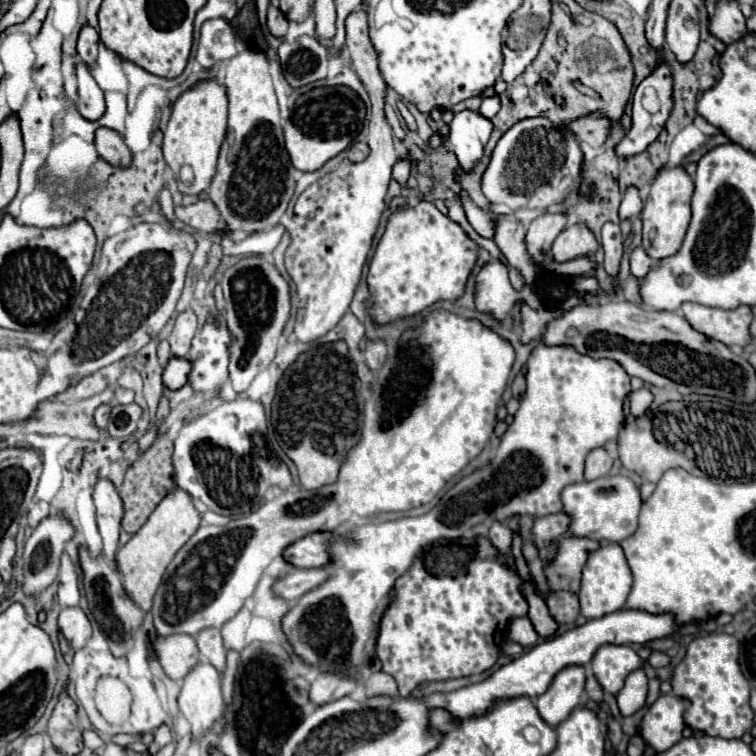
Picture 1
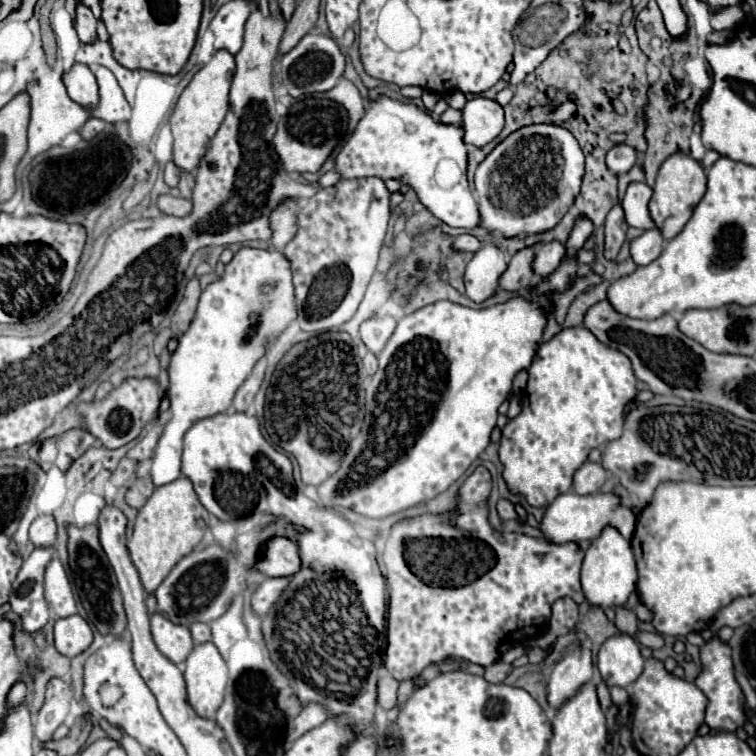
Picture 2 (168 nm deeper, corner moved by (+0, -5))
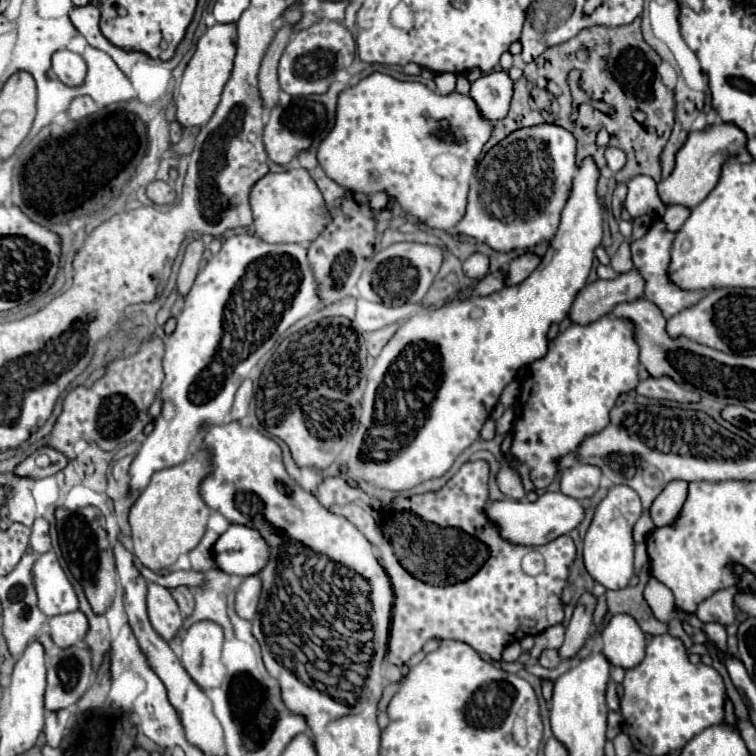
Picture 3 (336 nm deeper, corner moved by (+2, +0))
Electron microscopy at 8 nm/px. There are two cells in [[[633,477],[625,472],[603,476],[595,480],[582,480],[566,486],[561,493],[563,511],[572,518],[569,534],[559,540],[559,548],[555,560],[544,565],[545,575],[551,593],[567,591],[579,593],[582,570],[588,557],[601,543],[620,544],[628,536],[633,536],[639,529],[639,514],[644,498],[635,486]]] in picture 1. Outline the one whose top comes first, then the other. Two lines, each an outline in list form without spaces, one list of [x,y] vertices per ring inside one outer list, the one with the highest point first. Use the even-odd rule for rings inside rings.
[[[625,472],[603,476],[595,480],[582,480],[566,486],[561,493],[563,511],[572,518],[569,534],[591,538],[597,542],[620,544],[639,529],[639,514],[644,498],[635,486],[633,477]]]
[[[568,534],[559,540],[555,560],[544,565],[545,575],[551,593],[567,591],[579,593],[582,570],[588,557],[601,546],[597,540]]]

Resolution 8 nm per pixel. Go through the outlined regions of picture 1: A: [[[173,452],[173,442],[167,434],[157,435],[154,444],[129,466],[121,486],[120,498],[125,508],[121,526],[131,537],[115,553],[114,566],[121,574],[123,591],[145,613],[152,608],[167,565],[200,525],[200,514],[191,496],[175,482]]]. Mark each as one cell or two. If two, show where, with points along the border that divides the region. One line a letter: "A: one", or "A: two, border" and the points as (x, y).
A: two, border (177, 488), (159, 501), (137, 531), (131, 535)

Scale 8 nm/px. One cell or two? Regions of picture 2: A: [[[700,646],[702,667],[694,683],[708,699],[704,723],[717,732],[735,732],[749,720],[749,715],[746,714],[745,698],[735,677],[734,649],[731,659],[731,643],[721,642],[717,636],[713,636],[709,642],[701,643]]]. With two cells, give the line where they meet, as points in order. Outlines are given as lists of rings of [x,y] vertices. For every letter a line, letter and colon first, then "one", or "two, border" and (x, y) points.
A: one

